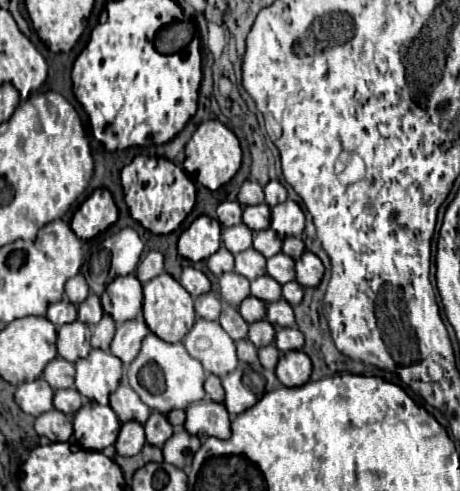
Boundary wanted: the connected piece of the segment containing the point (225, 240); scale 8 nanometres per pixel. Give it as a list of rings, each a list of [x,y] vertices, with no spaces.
[[[238,224],[238,226],[230,226],[230,228],[222,228],[222,244],[232,252],[238,254],[242,250],[248,250],[252,246],[252,230],[246,224]]]

